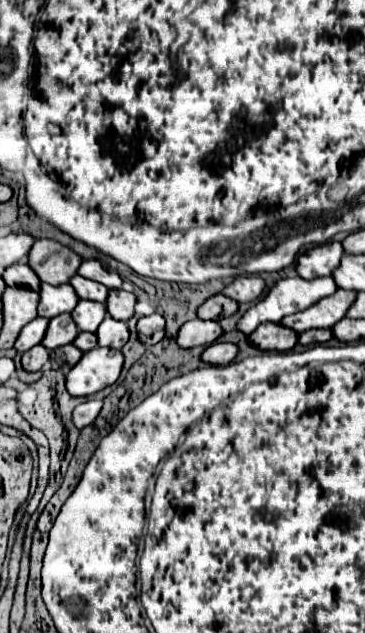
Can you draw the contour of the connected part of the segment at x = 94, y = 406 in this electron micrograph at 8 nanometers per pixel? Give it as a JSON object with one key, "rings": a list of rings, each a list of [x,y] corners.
{"rings":[[[88,400],[80,406],[74,408],[74,424],[78,428],[84,428],[84,426],[90,426],[96,416],[100,414],[100,408],[102,408],[102,400]]]}

